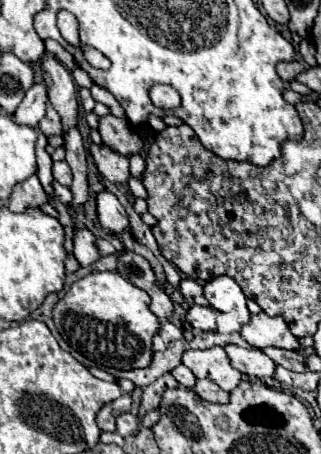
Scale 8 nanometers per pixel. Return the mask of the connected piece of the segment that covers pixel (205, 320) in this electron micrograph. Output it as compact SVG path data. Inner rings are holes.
M194 304L186 312L186 322L194 330L216 330L216 310L210 306Z

